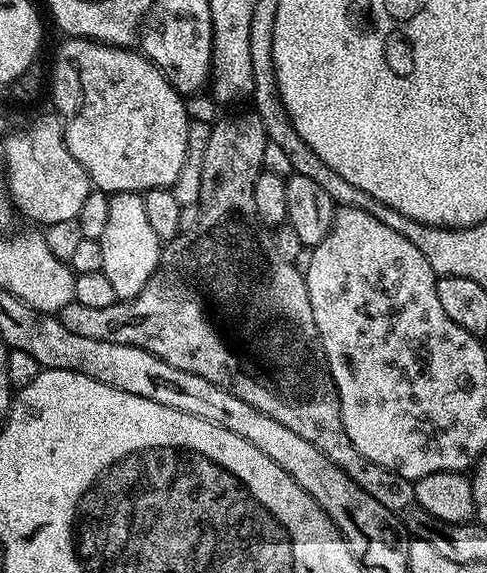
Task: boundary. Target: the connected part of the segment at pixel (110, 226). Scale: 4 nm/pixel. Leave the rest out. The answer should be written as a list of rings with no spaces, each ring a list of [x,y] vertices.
[[[141,194],[110,195],[108,222],[104,224],[104,233],[98,244],[104,252],[102,272],[108,277],[118,300],[135,299],[158,272],[158,263],[164,250],[162,240],[156,237],[156,232],[148,222]]]

